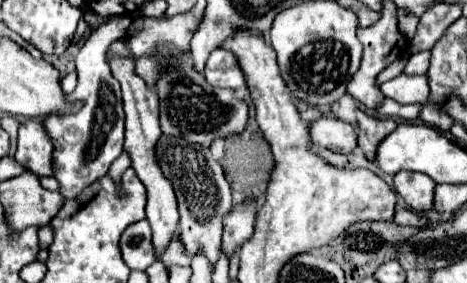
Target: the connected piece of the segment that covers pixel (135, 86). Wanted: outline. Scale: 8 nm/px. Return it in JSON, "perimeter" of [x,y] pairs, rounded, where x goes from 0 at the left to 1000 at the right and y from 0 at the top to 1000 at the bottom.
{"perimeter":[[[229,184],[229,212],[238,233],[242,269],[255,283],[259,318],[263,318],[263,367],[268,367],[268,537],[281,558],[281,594],[289,601],[289,615],[298,622],[298,636],[310,650],[315,664],[315,777],[323,792],[328,813],[328,869],[332,890],[345,898],[362,855],[366,834],[383,792],[383,749],[379,749],[379,700],[370,678],[366,643],[349,622],[336,558],[332,558],[332,516],[336,495],[345,488],[345,452],[340,452],[340,353],[336,353],[336,318],[332,311],[315,311],[315,297],[289,261],[285,240],[285,212],[276,205],[259,205],[259,198],[242,198],[238,184]]]}

